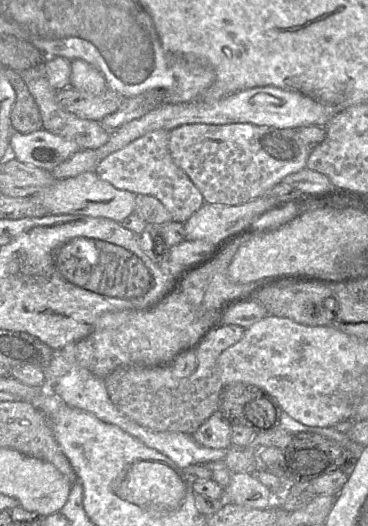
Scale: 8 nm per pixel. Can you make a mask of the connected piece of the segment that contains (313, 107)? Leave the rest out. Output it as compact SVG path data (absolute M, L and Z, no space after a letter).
M283 92L282 100L285 103L276 102L277 107L281 108L282 112L282 117L277 118L277 124L280 128L325 126L340 111L335 106L320 103L298 92Z

